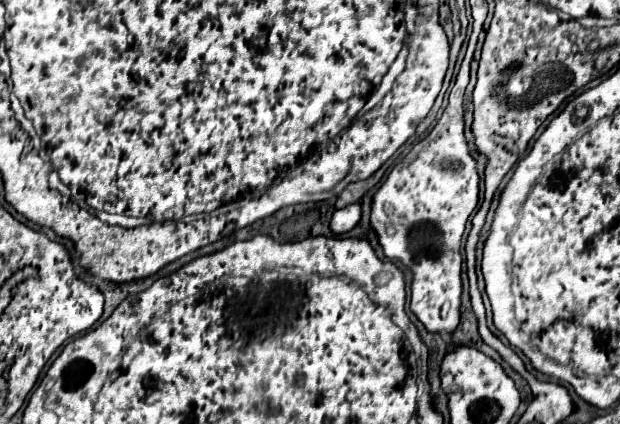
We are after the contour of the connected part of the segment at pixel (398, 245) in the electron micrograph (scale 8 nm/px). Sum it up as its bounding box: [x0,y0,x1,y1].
[370,33,478,334]

